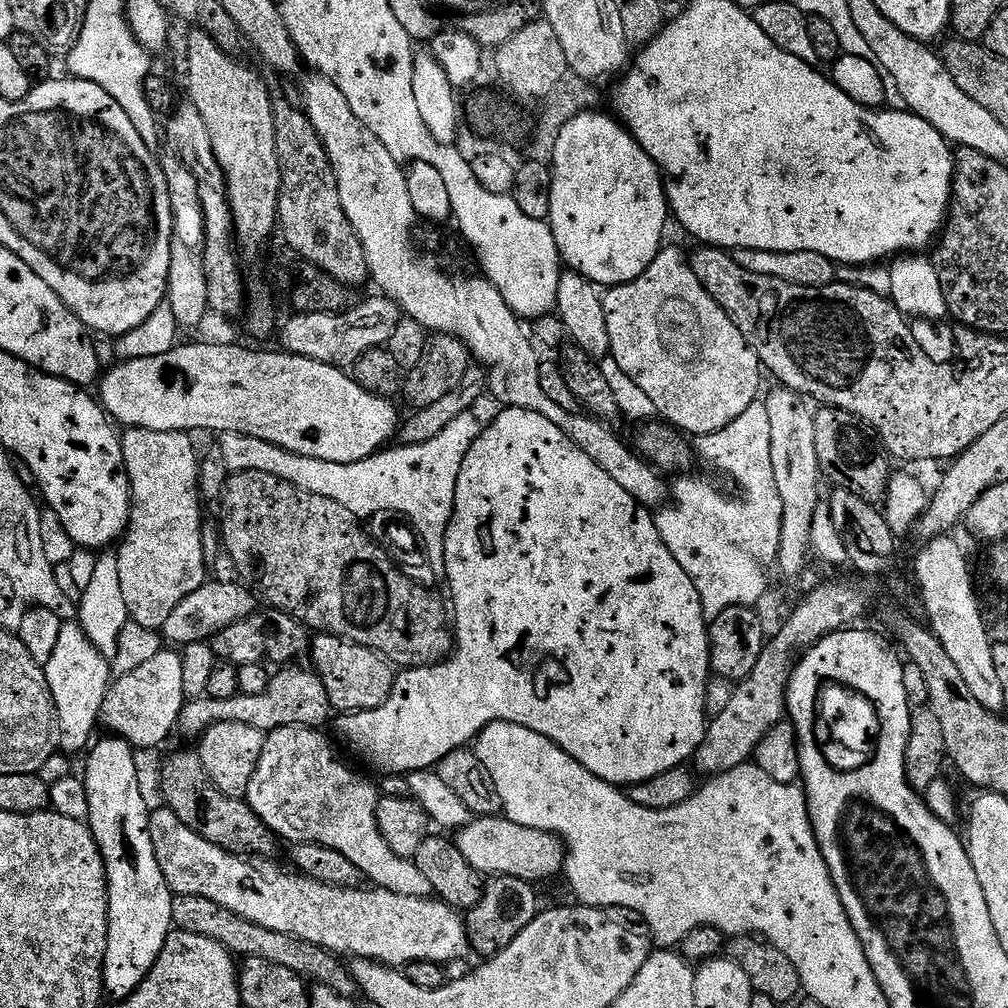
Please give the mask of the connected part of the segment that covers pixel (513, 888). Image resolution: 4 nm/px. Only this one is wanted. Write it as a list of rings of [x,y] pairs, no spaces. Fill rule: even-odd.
[[[493,876],[485,883],[482,902],[478,902],[478,906],[469,908],[466,912],[468,942],[473,953],[477,952],[480,958],[497,956],[503,948],[510,946],[510,942],[514,942],[514,938],[518,938],[518,934],[522,934],[522,930],[526,930],[526,926],[530,926],[530,922],[534,922],[536,913],[541,911],[542,903],[540,904],[532,888],[535,887],[529,881],[513,876]]]

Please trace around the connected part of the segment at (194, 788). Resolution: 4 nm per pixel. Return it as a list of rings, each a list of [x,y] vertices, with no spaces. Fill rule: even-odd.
[[[199,751],[176,752],[164,764],[160,772],[160,792],[164,795],[163,803],[194,834],[206,838],[206,842],[214,842],[214,846],[222,846],[222,850],[233,852],[235,856],[252,858],[272,858],[277,854],[278,837],[254,814],[247,799],[222,794],[208,781],[206,770],[200,761]]]

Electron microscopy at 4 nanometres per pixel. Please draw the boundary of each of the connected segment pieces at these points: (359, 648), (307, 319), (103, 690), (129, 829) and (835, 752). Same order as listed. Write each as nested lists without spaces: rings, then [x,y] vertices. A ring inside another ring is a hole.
[[[316,634],[310,640],[310,656],[311,654],[311,667],[326,686],[328,698],[337,713],[369,712],[390,698],[397,673],[393,665],[374,650],[342,636]]]
[[[383,294],[369,300],[361,299],[345,312],[302,312],[292,314],[279,329],[279,347],[296,356],[305,356],[314,362],[326,362],[335,368],[351,369],[371,348],[385,347],[402,319],[402,309]]]
[[[64,622],[54,652],[43,670],[56,707],[59,751],[83,753],[93,743],[92,730],[98,726],[100,706],[114,679],[109,657],[96,649],[79,622]]]
[[[109,735],[108,740],[97,739],[87,749],[88,761],[84,764],[82,779],[88,795],[87,827],[104,859],[104,874],[108,879],[108,941],[104,955],[104,990],[113,1001],[125,998],[144,981],[154,966],[169,932],[173,931],[172,902],[174,893],[162,878],[162,866],[154,854],[154,842],[150,842],[148,817],[150,804],[144,801],[140,789],[140,772],[136,769],[136,756],[132,745],[119,736]]]
[[[824,676],[816,684],[816,696],[812,696],[812,748],[824,760],[824,768],[836,772],[836,776],[856,776],[856,772],[864,772],[864,768],[876,764],[880,744],[884,744],[884,715],[880,713],[880,704],[864,688],[856,688],[848,680],[836,680],[836,676]]]

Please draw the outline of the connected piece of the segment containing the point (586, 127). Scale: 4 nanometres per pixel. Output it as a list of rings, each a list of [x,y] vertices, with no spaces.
[[[580,111],[576,116],[568,116],[561,127],[550,165],[552,189],[547,223],[554,234],[561,261],[571,271],[593,280],[597,286],[615,286],[634,282],[634,278],[641,276],[650,262],[654,262],[665,243],[664,223],[670,220],[670,209],[658,165],[615,115],[600,111]]]

